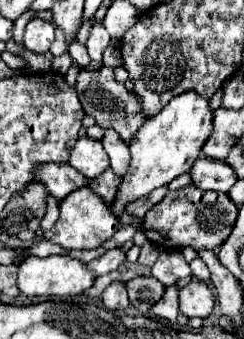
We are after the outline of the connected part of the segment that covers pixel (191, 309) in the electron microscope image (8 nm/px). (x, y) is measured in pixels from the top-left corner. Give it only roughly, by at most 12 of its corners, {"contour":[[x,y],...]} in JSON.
{"contour":[[192,280],[180,290],[180,312],[208,318],[214,294],[206,282]]}

